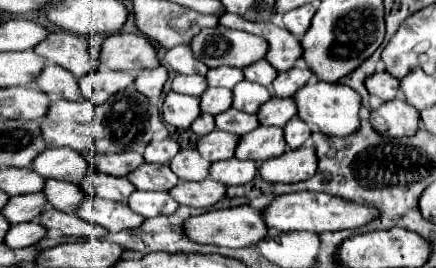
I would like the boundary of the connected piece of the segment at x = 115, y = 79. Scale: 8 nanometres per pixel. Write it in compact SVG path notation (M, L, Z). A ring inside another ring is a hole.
M93 70L85 78L79 80L83 96L93 104L105 104L113 94L121 92L123 88L131 86L135 82L133 72L113 72L113 70Z

